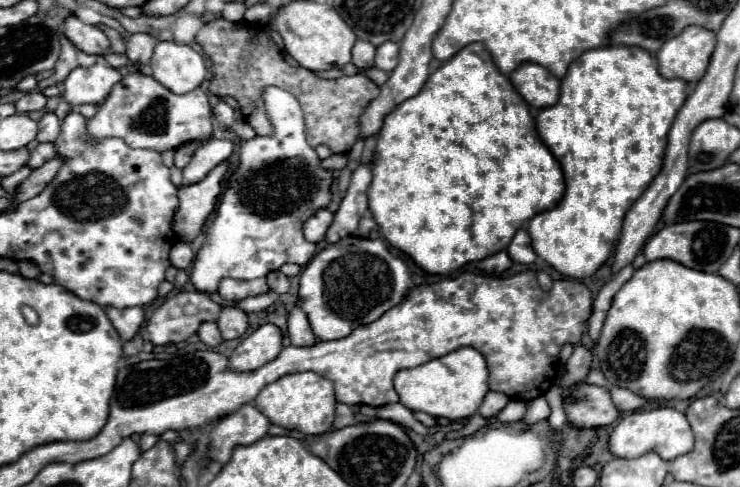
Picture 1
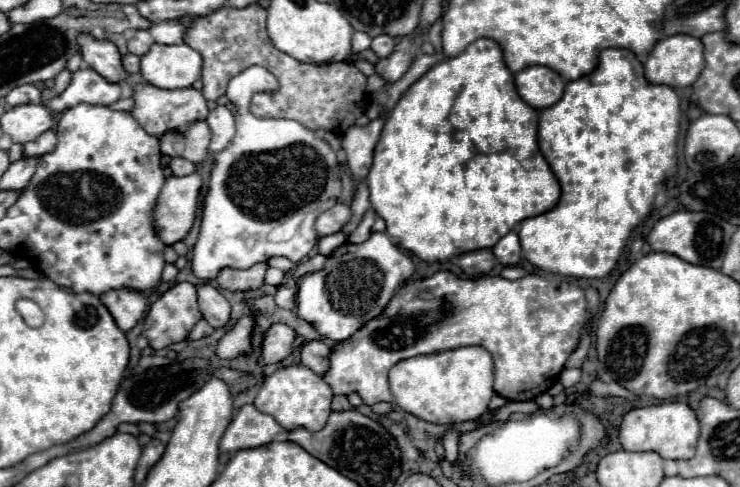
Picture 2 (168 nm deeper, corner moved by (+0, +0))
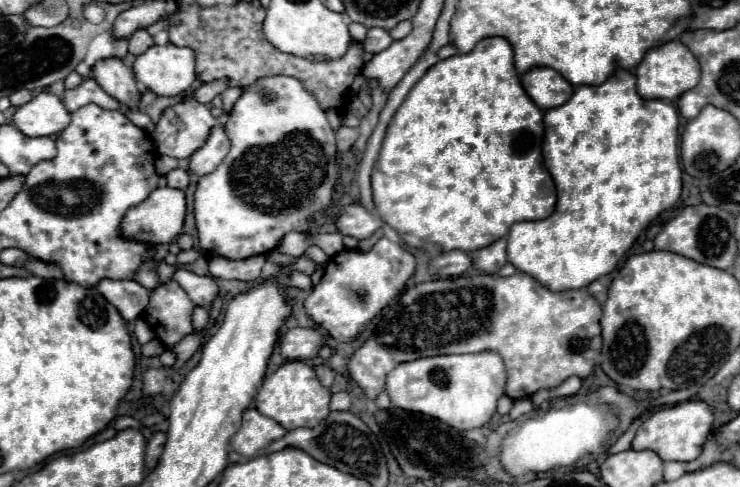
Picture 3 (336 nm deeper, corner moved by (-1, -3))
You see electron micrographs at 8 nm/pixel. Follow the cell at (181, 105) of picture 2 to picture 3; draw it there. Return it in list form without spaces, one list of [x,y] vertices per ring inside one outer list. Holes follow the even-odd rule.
[[[216,80],[216,82],[202,84],[200,88],[196,88],[196,90],[190,94],[190,98],[194,98],[194,100],[200,102],[200,104],[208,104],[208,102],[212,102],[214,96],[222,94],[226,88],[228,88],[228,82],[220,82],[220,80]]]

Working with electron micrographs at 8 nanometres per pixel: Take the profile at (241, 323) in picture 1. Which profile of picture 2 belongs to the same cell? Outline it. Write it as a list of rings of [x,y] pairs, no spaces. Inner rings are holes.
[[[211,283],[195,285],[195,289],[197,289],[197,303],[203,317],[209,321],[209,325],[223,327],[229,321],[229,313],[231,313],[229,301]]]

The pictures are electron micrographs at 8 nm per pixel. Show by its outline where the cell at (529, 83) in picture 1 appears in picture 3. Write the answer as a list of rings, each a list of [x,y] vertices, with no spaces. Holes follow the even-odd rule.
[[[532,68],[522,76],[522,86],[526,94],[534,100],[540,110],[550,110],[562,106],[570,96],[574,86],[566,82],[552,68]]]

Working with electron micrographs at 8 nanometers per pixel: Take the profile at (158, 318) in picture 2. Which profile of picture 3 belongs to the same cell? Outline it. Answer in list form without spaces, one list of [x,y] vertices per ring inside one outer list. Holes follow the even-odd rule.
[[[170,280],[152,292],[142,318],[166,348],[174,348],[186,334],[194,332],[192,314],[192,300],[176,280]]]

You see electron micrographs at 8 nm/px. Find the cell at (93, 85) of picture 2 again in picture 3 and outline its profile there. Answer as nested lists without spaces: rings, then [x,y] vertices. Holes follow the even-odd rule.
[[[86,78],[80,86],[66,90],[62,102],[64,102],[68,112],[74,112],[74,110],[78,110],[78,108],[82,108],[90,102],[94,102],[100,108],[106,108],[106,110],[118,110],[120,108],[120,102],[114,100],[110,94],[106,94],[94,78]]]

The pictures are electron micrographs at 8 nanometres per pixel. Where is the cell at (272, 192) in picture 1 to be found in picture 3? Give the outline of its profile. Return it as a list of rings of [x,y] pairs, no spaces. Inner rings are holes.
[[[290,76],[258,78],[254,84],[246,86],[234,102],[226,130],[232,148],[214,172],[198,180],[194,194],[194,216],[202,254],[208,258],[222,256],[230,260],[246,260],[272,252],[288,232],[310,234],[312,218],[326,212],[332,204],[338,178],[334,130],[312,94],[308,94],[302,84]],[[260,90],[268,90],[272,100],[260,98]]]

